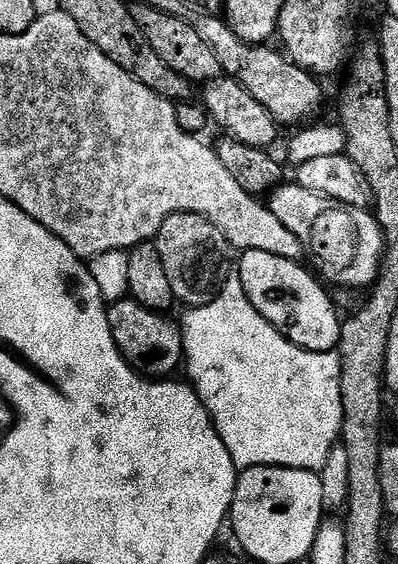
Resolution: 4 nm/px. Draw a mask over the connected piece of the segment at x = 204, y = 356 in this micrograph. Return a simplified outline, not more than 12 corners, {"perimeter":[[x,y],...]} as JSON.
{"perimeter":[[227,276],[181,318],[184,373],[235,469],[320,471],[342,359]]}

